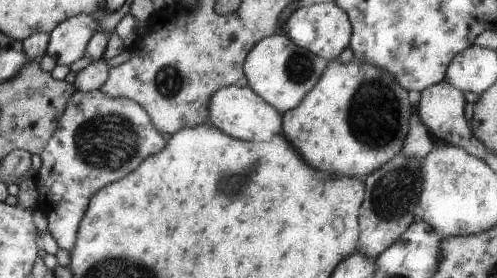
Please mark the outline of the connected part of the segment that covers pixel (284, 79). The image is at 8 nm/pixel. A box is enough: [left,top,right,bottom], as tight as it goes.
[245,35,329,115]

